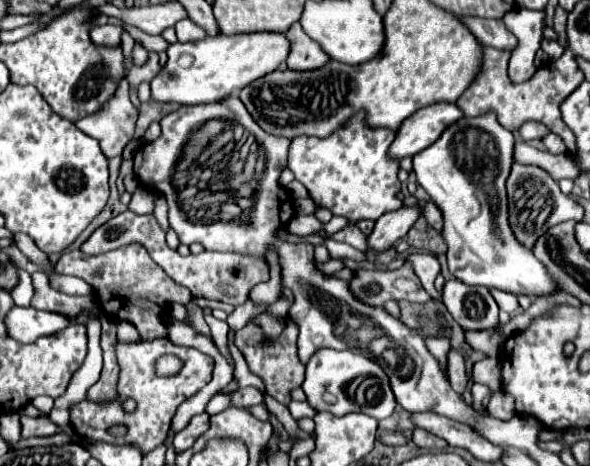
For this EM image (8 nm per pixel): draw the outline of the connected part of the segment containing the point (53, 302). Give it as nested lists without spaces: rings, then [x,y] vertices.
[[[43,271],[33,273],[31,279],[33,279],[33,287],[35,287],[31,307],[43,309],[43,311],[55,311],[55,313],[63,313],[63,315],[79,315],[83,309],[99,308],[94,293],[72,297],[51,289],[49,279]]]

